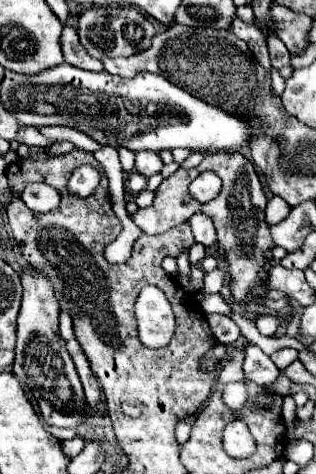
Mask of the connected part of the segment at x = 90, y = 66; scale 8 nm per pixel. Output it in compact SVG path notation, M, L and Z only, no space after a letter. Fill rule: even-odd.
M64 24L62 36L60 36L60 44L62 44L62 52L64 52L64 60L76 68L82 70L90 70L90 72L102 72L104 66L100 60L94 60L84 48L82 42L78 40L78 32L70 26Z

